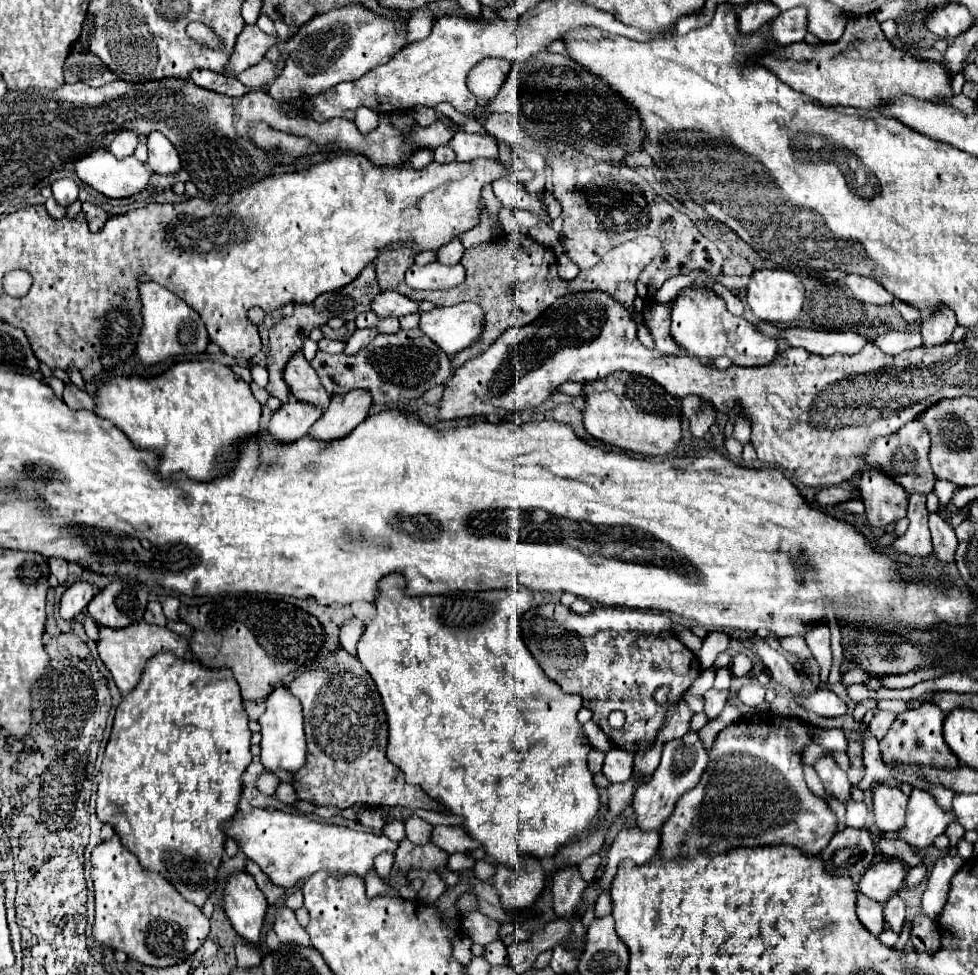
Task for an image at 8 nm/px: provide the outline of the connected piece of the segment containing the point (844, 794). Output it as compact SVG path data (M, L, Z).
M821 758L815 764L815 770L817 770L829 798L839 800L841 804L845 804L851 798L851 782L849 782L847 774L841 768L837 768L837 764L831 758Z

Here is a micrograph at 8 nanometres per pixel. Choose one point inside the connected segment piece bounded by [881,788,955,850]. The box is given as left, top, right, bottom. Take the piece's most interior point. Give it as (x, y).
(925, 820)

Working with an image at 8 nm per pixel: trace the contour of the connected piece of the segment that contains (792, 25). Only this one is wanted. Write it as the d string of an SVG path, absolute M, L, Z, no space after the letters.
M791 8L769 20L769 36L775 46L787 46L801 42L807 34L807 10Z

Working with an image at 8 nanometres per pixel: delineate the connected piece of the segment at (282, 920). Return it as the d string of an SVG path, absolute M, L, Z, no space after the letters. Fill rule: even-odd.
M281 908L273 926L275 934L279 936L279 940L283 944L301 944L301 946L311 946L309 934L305 932L305 928L297 922L295 912L291 908Z

